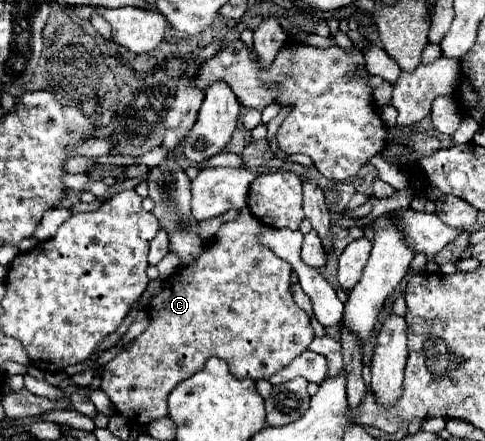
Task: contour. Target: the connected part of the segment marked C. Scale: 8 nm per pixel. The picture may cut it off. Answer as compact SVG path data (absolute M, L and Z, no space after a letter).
M250 209L238 211L238 217L236 217L234 221L224 223L224 225L220 227L220 231L216 233L214 241L212 241L208 247L204 247L204 251L196 257L196 261L190 263L190 265L180 267L180 269L174 273L174 277L168 277L166 283L160 287L160 291L150 299L150 303L148 303L150 325L146 327L146 331L140 333L132 343L128 343L128 345L122 349L122 353L118 353L112 361L108 361L108 363L104 365L100 389L110 397L110 401L112 401L112 405L114 405L114 409L116 409L118 415L126 417L128 421L138 421L138 423L142 423L142 425L146 425L146 423L150 423L150 421L154 421L154 419L158 419L158 417L166 417L166 415L168 415L168 405L166 405L168 393L170 393L180 381L184 381L184 379L192 377L194 373L198 373L200 369L204 369L204 365L206 365L206 361L208 361L210 357L220 357L220 359L224 359L224 361L228 361L232 375L238 377L238 379L246 379L246 377L248 377L248 379L260 381L260 379L270 379L278 369L286 367L294 357L298 357L302 351L308 349L310 341L314 339L314 331L312 331L312 325L310 325L310 317L294 303L294 299L292 299L292 295L290 295L290 273L292 273L292 267L290 267L288 261L276 257L264 243L258 241L258 233L262 231L262 227L264 227L264 223L258 221L258 219L250 213Z

